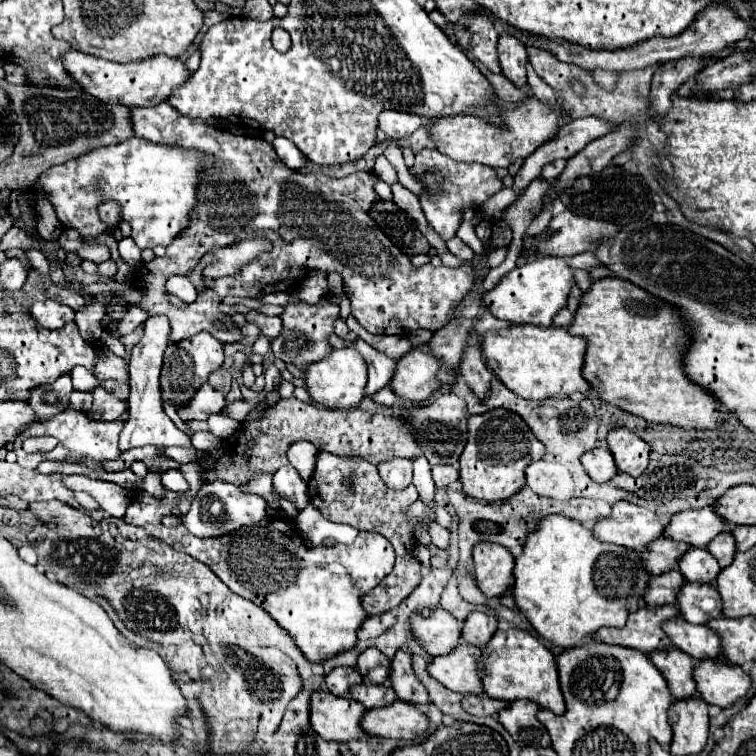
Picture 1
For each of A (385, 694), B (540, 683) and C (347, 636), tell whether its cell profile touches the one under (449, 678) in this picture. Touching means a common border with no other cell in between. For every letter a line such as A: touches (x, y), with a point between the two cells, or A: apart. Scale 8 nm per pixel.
A: apart
B: touches (479, 671)
C: apart

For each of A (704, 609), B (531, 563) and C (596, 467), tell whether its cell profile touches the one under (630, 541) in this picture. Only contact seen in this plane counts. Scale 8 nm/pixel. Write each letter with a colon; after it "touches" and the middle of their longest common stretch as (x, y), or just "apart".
A: apart
B: touches (613, 543)
C: apart

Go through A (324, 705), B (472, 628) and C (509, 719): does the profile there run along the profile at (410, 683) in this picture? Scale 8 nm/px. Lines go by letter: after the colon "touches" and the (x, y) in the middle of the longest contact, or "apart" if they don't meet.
A: apart
B: apart
C: apart

